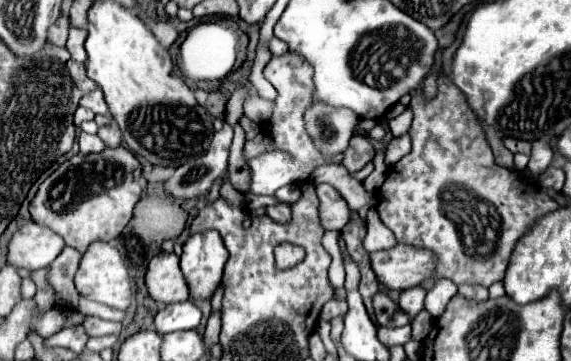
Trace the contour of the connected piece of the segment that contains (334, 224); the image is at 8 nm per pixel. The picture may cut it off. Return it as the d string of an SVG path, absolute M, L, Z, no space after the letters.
M317 184L317 196L321 202L321 222L325 230L343 230L349 220L347 202L329 184Z

